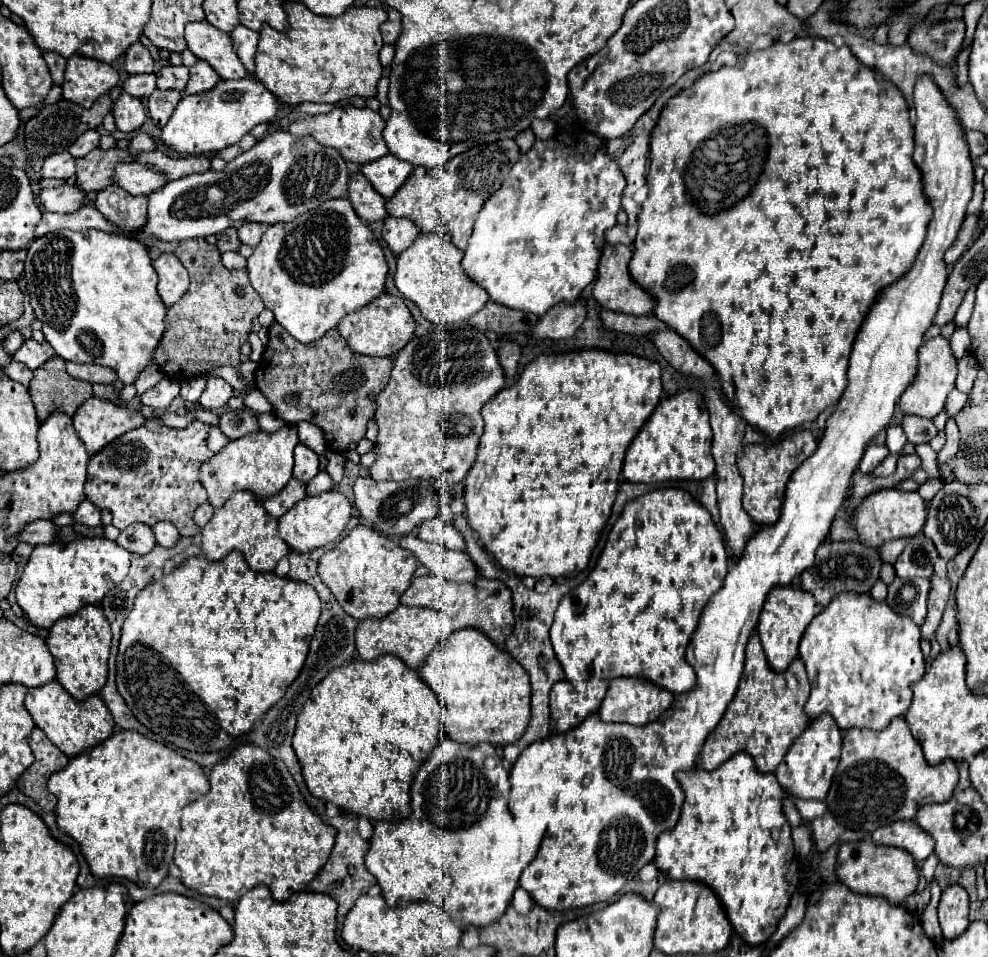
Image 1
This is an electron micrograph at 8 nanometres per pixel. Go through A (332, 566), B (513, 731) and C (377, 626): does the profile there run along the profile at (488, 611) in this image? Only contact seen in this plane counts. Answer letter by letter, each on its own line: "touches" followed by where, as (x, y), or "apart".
A: touches (405, 589)
B: touches (484, 633)
C: touches (434, 609)

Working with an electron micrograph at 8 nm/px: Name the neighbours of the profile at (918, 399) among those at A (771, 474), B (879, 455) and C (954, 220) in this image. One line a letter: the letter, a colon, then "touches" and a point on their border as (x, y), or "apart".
A: apart
B: apart
C: touches (915, 375)

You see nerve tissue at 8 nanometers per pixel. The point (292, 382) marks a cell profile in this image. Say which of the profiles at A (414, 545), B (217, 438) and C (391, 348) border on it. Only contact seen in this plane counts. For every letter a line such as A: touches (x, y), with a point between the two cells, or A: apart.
A: apart
B: apart
C: touches (357, 351)

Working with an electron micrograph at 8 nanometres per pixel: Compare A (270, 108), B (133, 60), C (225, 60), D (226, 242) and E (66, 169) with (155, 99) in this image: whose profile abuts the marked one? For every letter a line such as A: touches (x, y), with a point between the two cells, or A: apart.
A: touches (173, 111)
B: apart
C: apart
D: apart
E: apart

